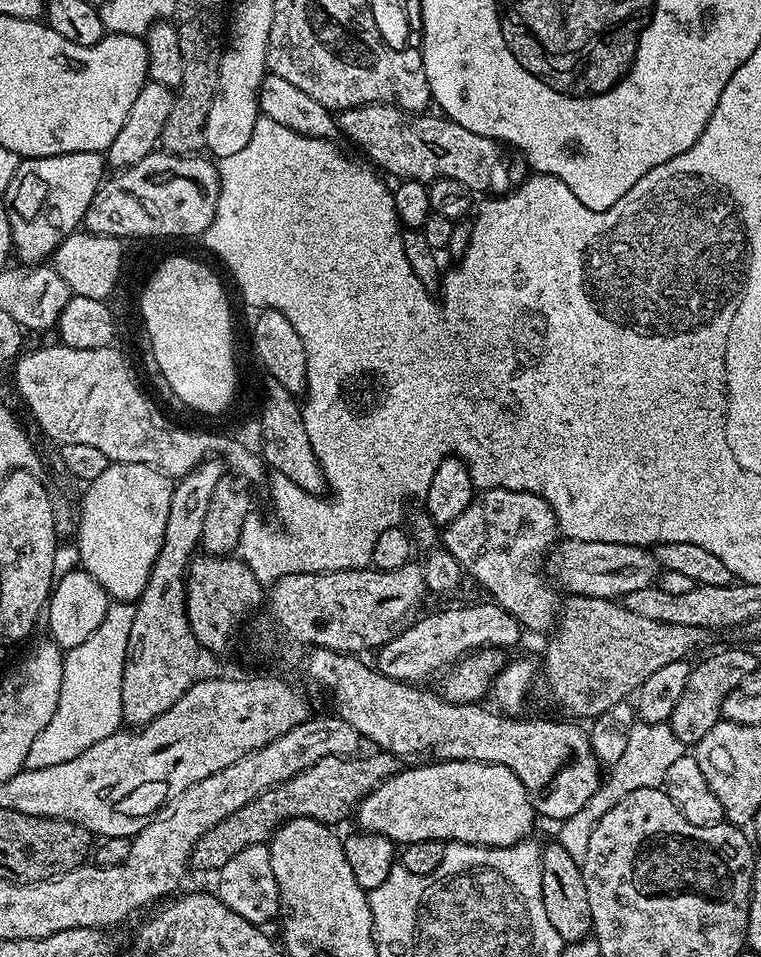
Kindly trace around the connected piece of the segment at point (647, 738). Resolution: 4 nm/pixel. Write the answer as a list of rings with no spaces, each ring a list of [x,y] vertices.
[[[635,721],[626,742],[626,749],[620,760],[611,767],[609,778],[607,775],[605,782],[600,784],[595,794],[590,796],[585,806],[579,808],[577,814],[572,814],[570,818],[561,821],[560,830],[556,836],[557,843],[560,843],[575,861],[582,864],[590,844],[590,835],[593,834],[594,826],[598,824],[603,814],[612,809],[626,794],[632,793],[637,788],[661,787],[671,764],[676,762],[685,750],[685,745],[673,733],[671,725]]]

